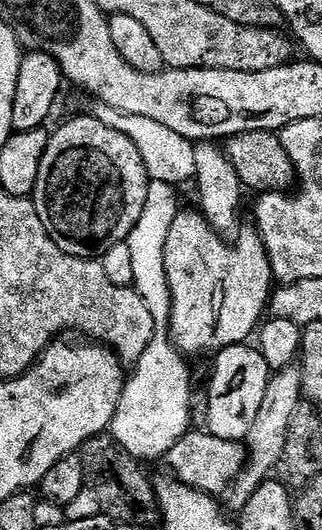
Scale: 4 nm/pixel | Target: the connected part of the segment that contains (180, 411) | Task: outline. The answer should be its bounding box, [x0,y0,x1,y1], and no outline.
[90,104,195,460]

